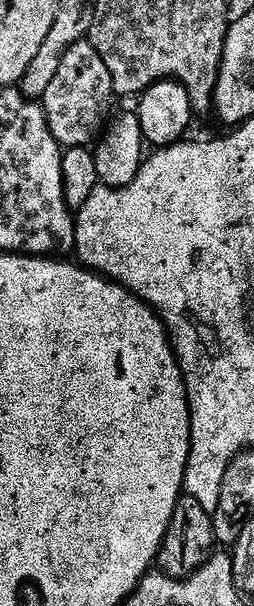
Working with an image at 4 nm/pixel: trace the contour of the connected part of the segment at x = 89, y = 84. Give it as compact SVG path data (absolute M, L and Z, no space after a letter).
M84 39L73 44L64 54L60 70L56 70L56 78L52 78L40 103L46 111L48 126L56 142L67 149L90 148L101 137L114 100L116 93L112 74L108 74L108 66L104 66L104 58L100 58L96 46L92 46L89 39Z

